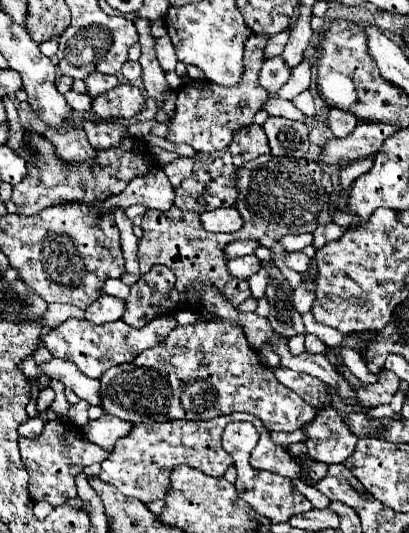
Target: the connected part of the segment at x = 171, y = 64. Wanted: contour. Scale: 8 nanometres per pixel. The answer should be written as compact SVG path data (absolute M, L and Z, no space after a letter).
M168 35L156 39L154 49L156 49L156 57L158 57L158 61L160 61L160 65L162 65L164 71L170 71L170 69L176 67L178 59L176 59L176 53L172 51L172 43L170 43Z

